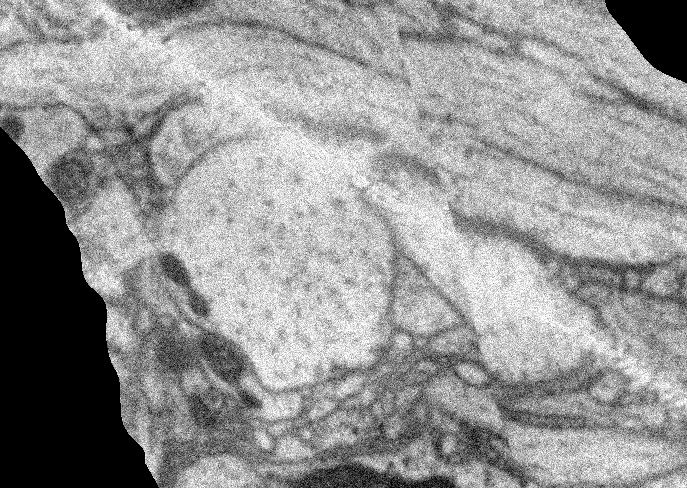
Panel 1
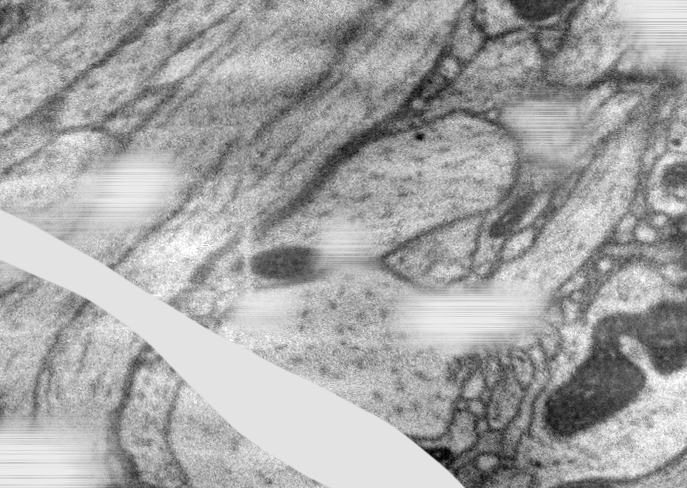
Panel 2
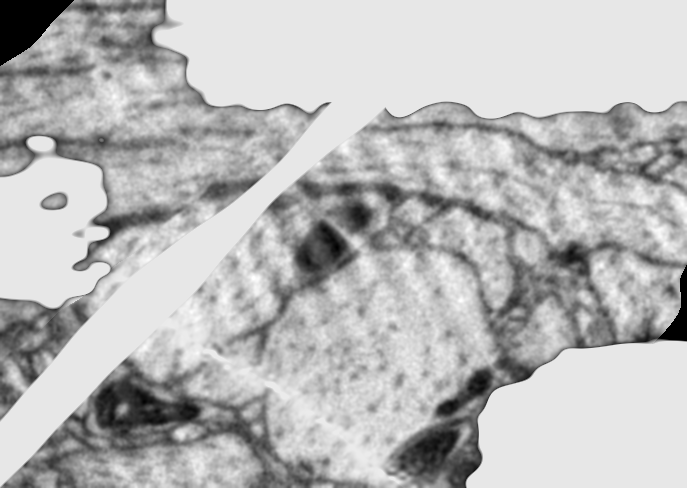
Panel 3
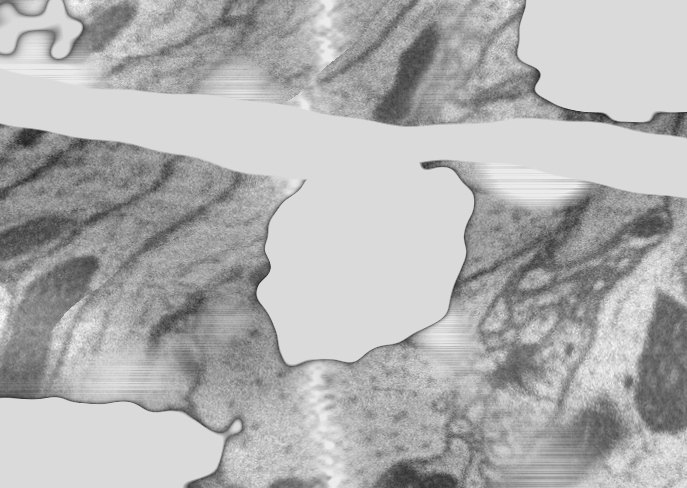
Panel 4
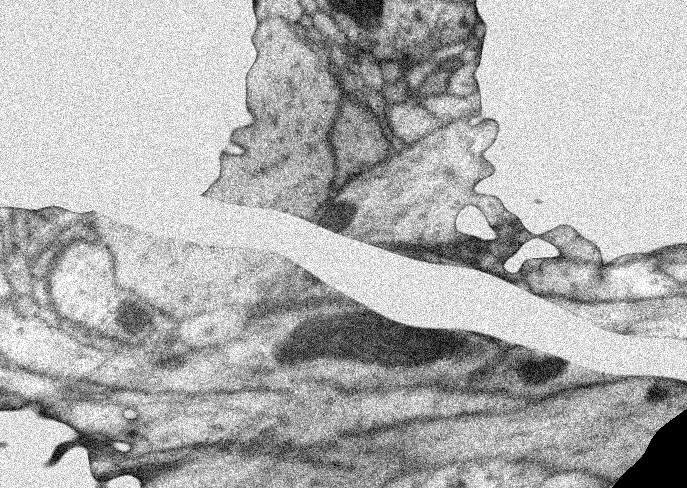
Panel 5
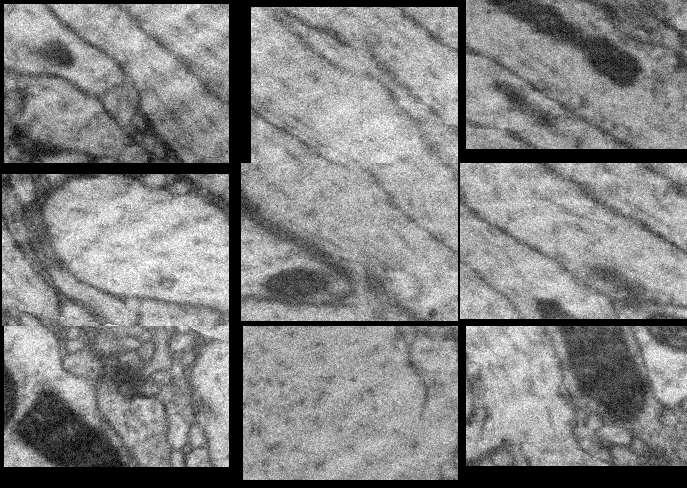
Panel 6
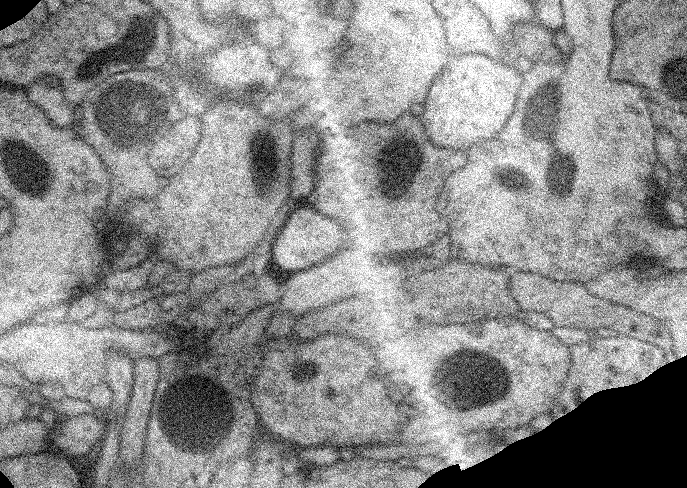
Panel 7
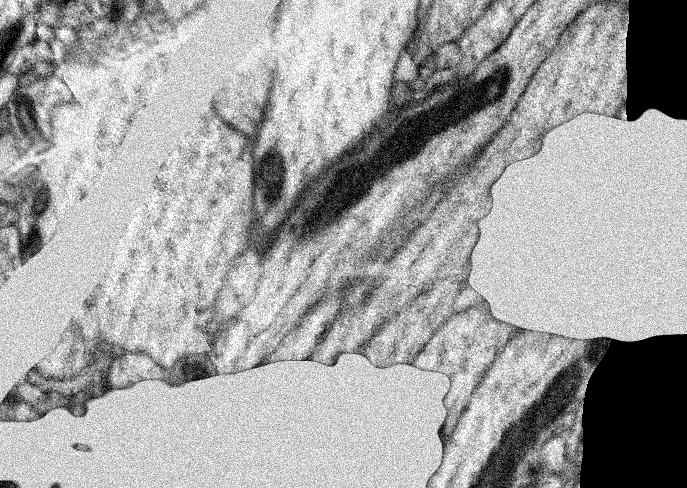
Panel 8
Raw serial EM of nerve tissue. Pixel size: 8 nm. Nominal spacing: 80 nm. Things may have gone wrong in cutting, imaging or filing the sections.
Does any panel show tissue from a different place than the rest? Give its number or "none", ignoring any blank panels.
7

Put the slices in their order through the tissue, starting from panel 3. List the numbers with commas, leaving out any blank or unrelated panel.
3, 2, 1, 6, 4, 8, 5

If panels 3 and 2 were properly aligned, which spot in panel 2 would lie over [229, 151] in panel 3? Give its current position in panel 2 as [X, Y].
[221, 168]

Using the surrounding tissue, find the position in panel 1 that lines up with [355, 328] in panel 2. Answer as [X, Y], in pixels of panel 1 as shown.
[326, 262]

